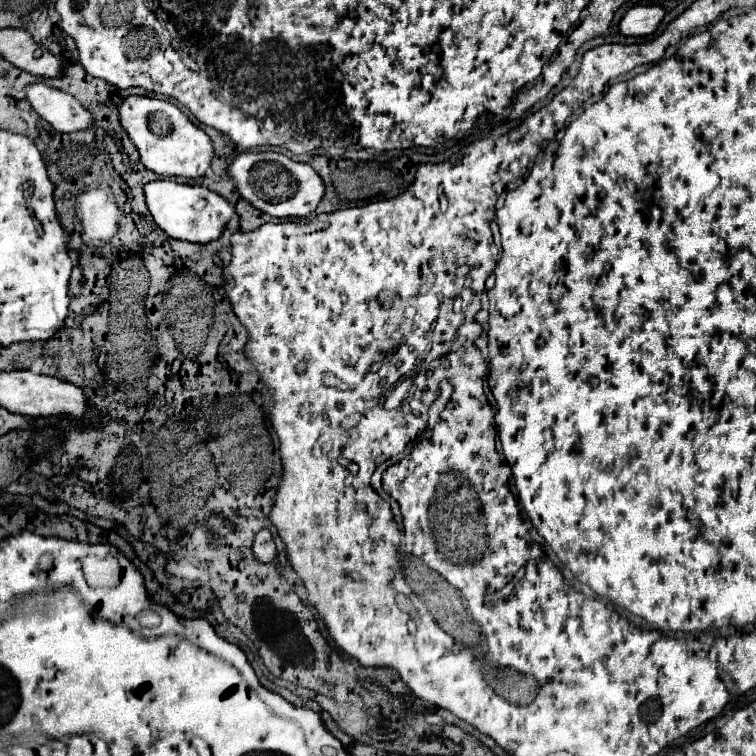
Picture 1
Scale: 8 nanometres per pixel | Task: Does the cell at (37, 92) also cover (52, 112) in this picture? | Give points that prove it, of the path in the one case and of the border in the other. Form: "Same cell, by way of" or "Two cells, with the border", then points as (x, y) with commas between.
Same cell, by way of (49, 99)

